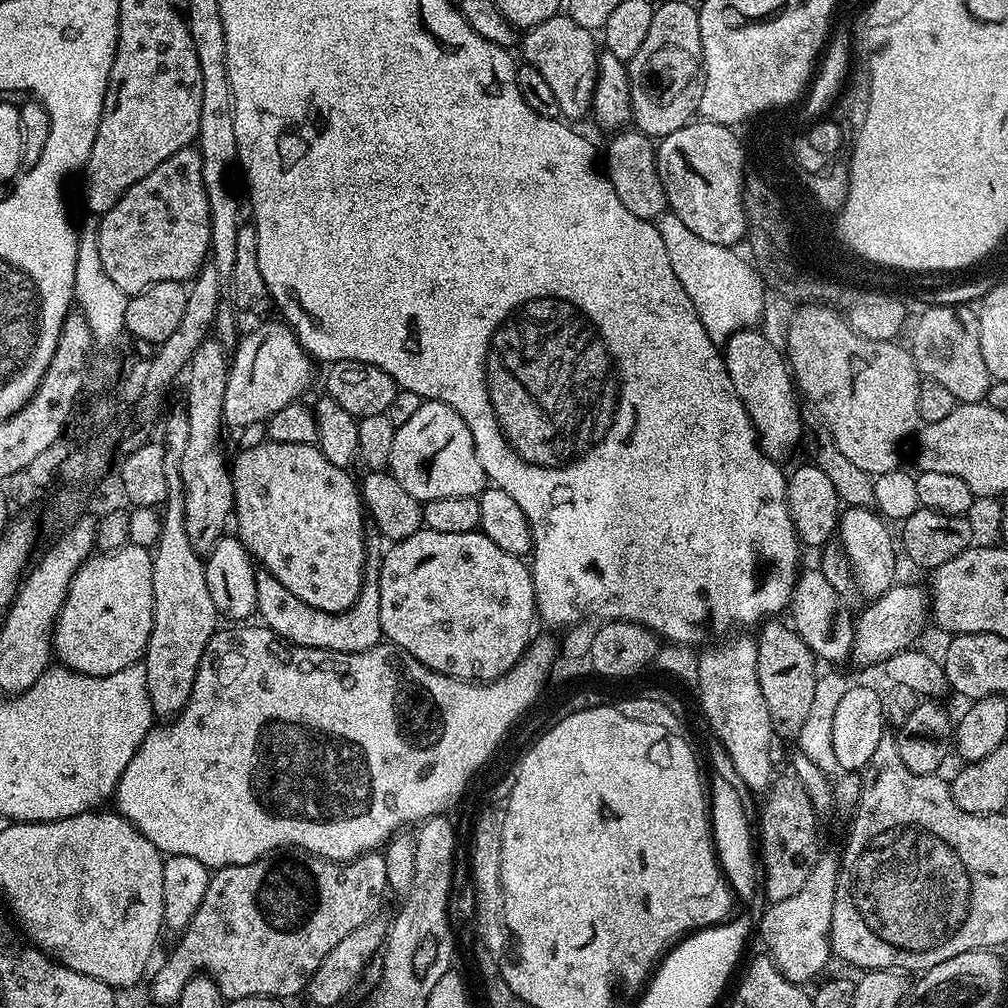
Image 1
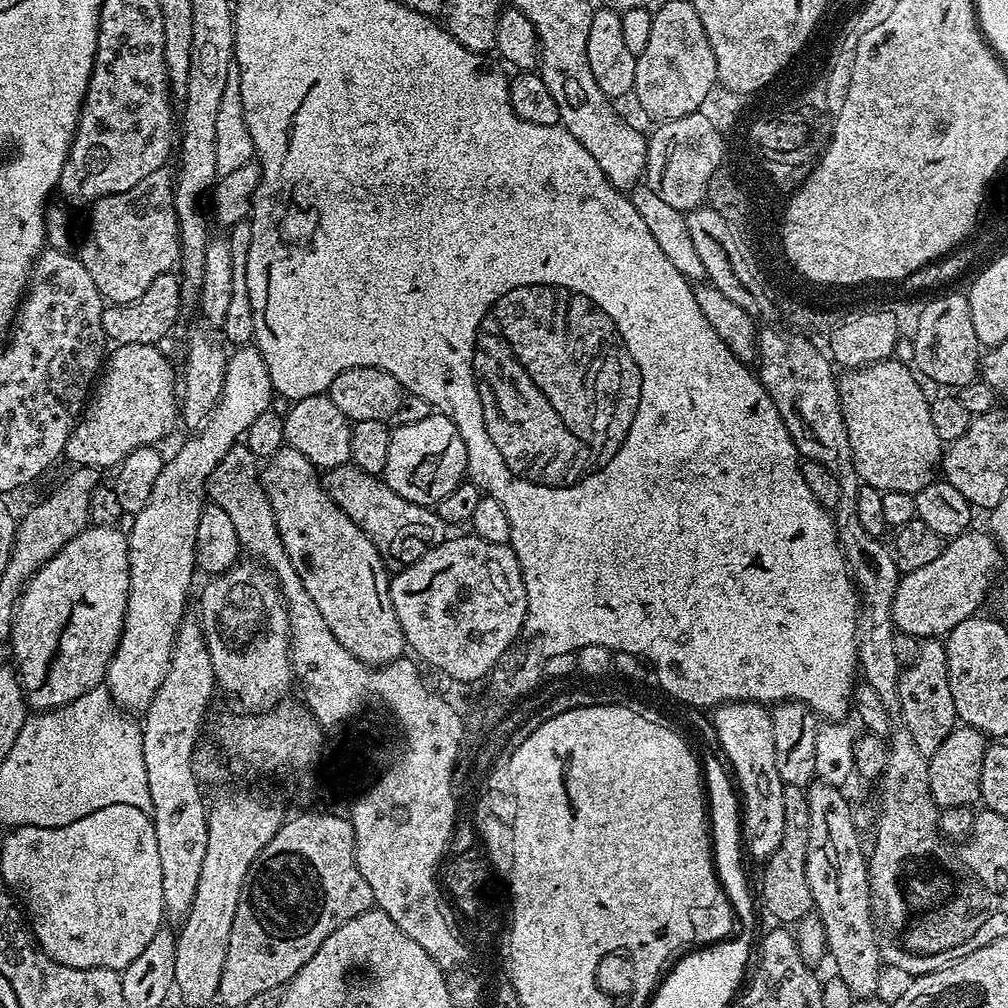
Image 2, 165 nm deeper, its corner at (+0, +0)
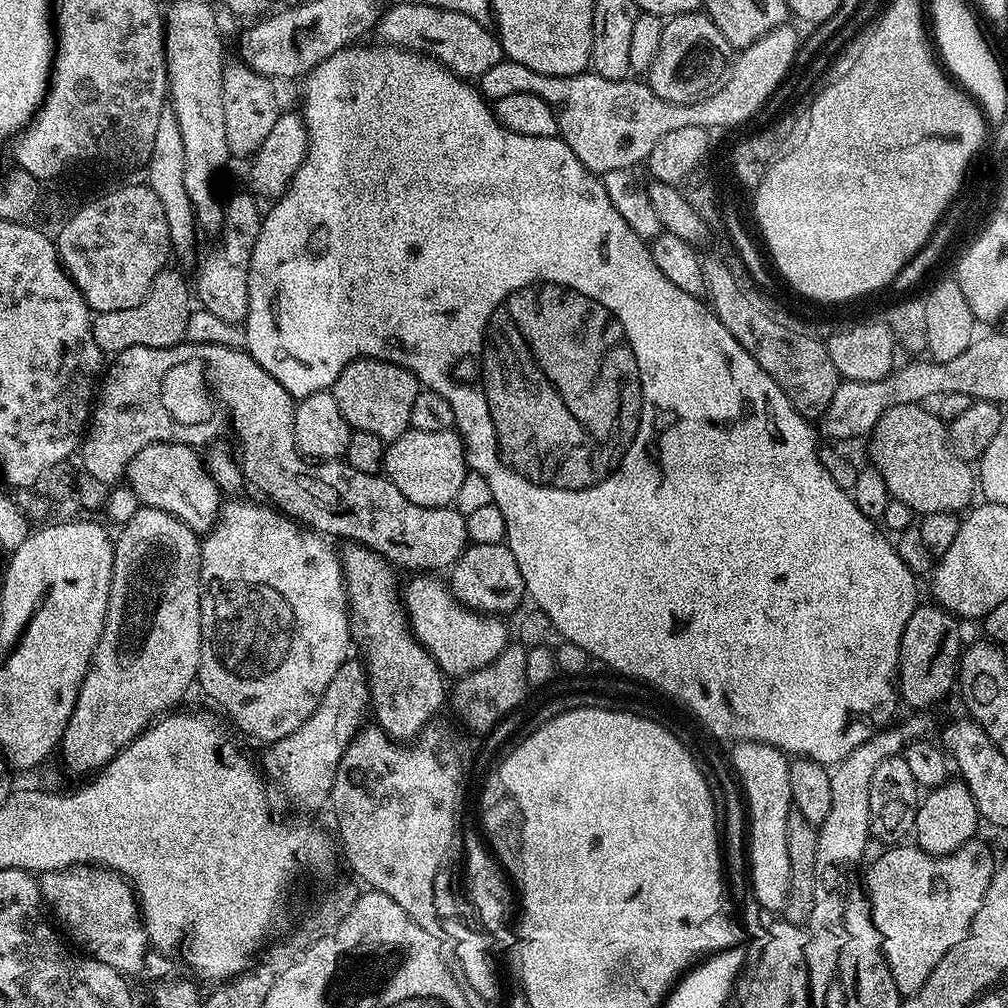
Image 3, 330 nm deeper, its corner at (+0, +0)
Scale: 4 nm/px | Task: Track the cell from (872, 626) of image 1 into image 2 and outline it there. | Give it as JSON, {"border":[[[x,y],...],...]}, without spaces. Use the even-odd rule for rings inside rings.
{"border":[[[969,530],[961,536],[951,537],[945,543],[942,554],[930,562],[930,566],[922,566],[922,570],[914,570],[901,575],[900,585],[894,594],[892,603],[892,620],[896,624],[897,633],[912,635],[917,638],[944,638],[958,622],[966,622],[966,618],[977,615],[984,604],[984,599],[993,591],[992,579],[1000,568],[1002,557],[996,541],[992,539],[987,531],[976,532]]]}

